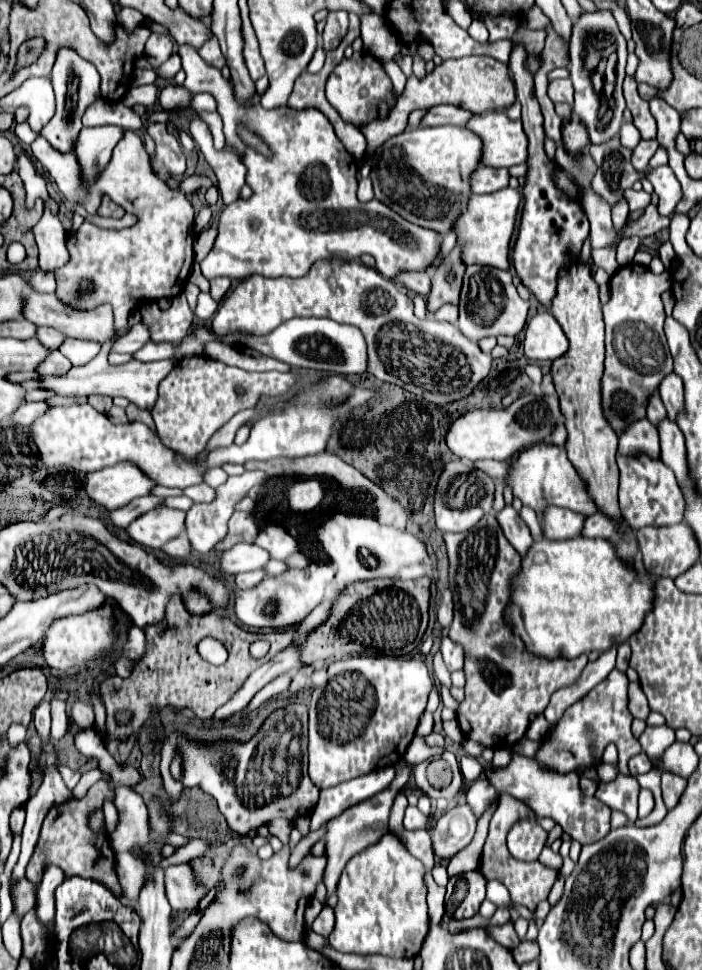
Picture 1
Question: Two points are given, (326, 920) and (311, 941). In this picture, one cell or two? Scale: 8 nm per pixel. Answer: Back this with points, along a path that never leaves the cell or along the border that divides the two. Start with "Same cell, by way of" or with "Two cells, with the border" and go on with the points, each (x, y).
Two cells, with the border (310, 929), (315, 931), (315, 933), (318, 933), (319, 935), (328, 938)

